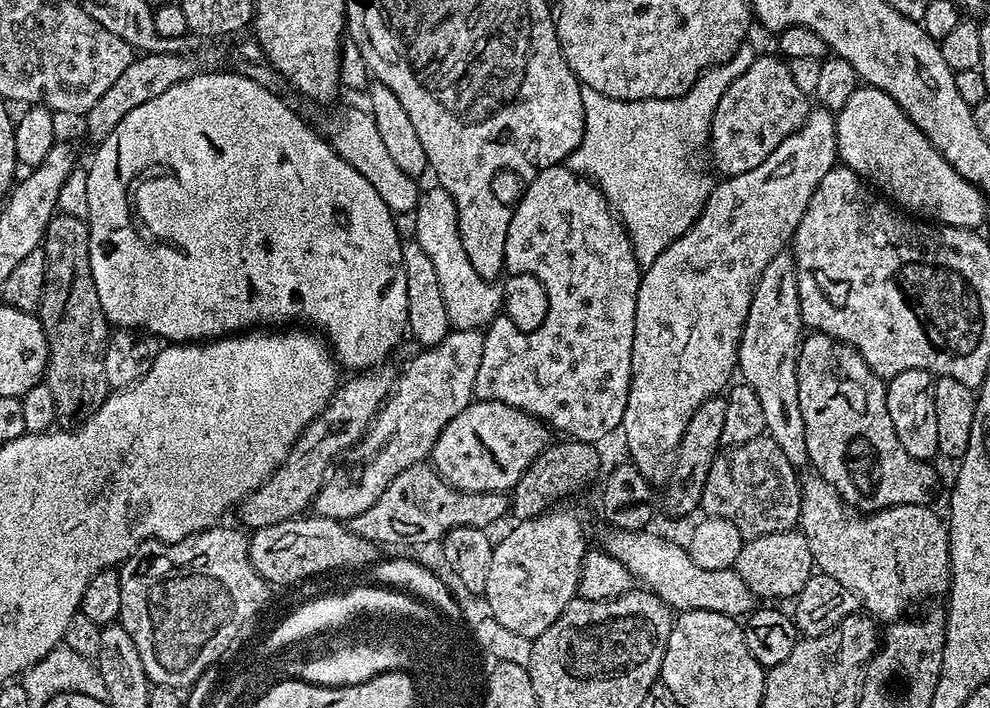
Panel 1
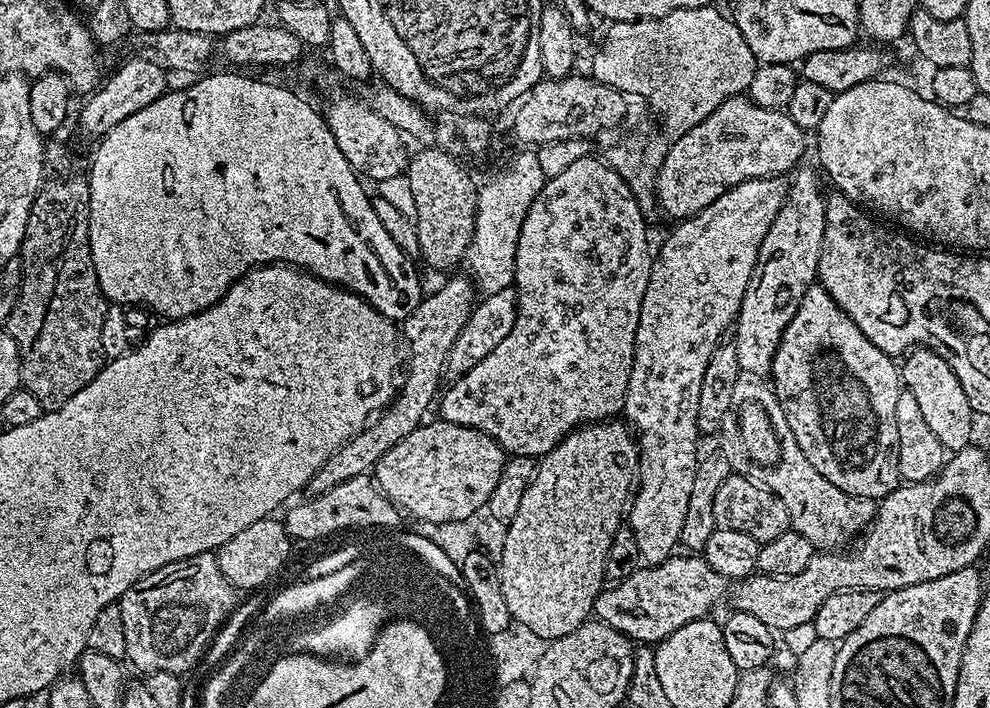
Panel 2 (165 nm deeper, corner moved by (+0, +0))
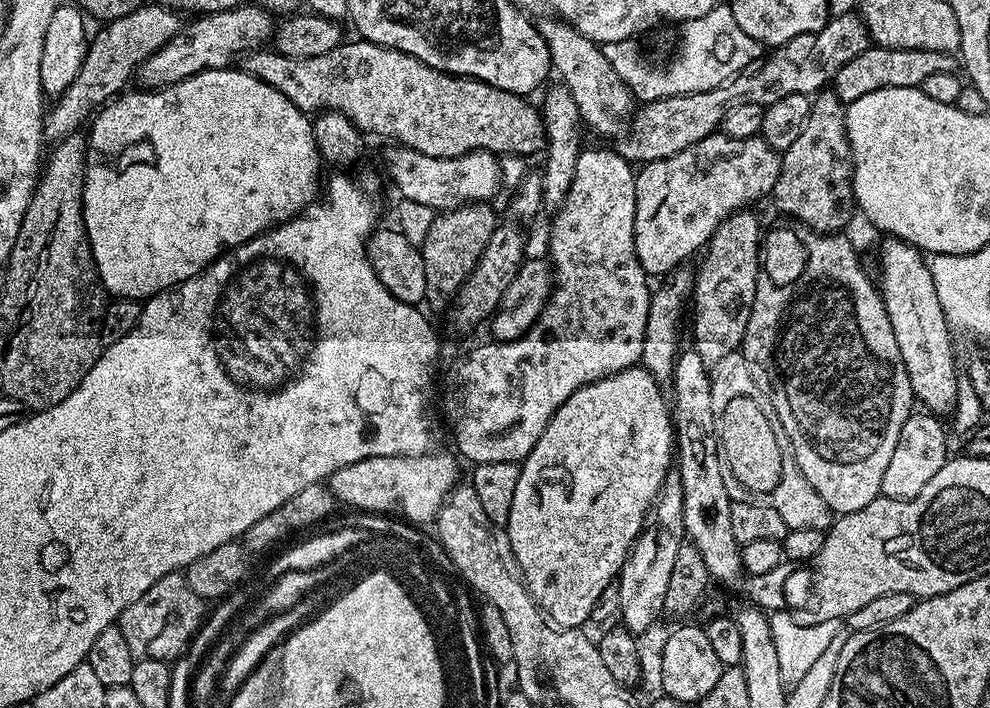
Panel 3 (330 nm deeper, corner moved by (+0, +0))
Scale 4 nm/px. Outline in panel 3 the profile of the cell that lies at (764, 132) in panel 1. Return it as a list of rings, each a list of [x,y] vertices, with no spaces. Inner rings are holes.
[[[713,134],[694,142],[686,150],[670,158],[651,160],[636,172],[636,209],[634,210],[634,246],[642,270],[650,278],[667,277],[688,259],[699,253],[712,239],[714,230],[733,212],[747,209],[751,200],[767,197],[774,182],[778,182],[780,162],[779,151],[771,148],[761,135],[750,138],[734,138]]]

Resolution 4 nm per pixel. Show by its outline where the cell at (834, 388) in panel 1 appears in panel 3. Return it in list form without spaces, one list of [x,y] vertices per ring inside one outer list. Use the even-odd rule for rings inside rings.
[[[784,223],[788,224],[774,229],[769,236],[767,233],[762,240],[762,271],[756,283],[750,322],[746,322],[742,351],[750,366],[750,374],[754,374],[754,382],[766,386],[770,402],[782,422],[782,430],[786,430],[786,438],[790,438],[792,443],[798,470],[802,470],[806,482],[810,482],[810,486],[818,490],[822,502],[826,502],[826,506],[832,513],[843,514],[862,510],[862,506],[870,506],[870,502],[874,502],[880,495],[882,474],[886,474],[886,466],[890,466],[890,458],[894,458],[894,446],[898,446],[898,434],[902,434],[902,426],[906,418],[914,411],[910,378],[902,362],[902,353],[898,350],[898,341],[894,339],[894,329],[890,327],[884,298],[873,277],[871,280],[867,270],[860,265],[860,256],[856,253],[855,246],[844,237],[844,234],[815,232],[813,228],[805,228],[803,224]]]

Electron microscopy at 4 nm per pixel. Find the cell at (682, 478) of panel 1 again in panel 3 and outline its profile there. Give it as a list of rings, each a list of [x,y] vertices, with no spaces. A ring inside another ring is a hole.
[[[752,210],[733,212],[716,227],[703,256],[701,272],[694,278],[696,317],[692,320],[692,334],[696,338],[694,350],[702,362],[715,366],[722,362],[722,358],[726,358],[726,354],[737,351],[744,343],[746,322],[750,322],[756,283],[762,271],[762,231],[759,218]]]

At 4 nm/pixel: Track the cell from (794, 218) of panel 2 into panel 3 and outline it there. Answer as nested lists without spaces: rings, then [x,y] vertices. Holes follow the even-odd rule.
[[[821,90],[815,93],[804,129],[793,145],[782,152],[778,182],[774,182],[770,193],[771,199],[776,199],[777,206],[788,215],[785,217],[803,224],[805,228],[813,228],[815,232],[839,233],[851,222],[852,215],[857,215],[858,212],[852,185],[852,151],[844,125],[844,110],[845,105],[841,104],[835,92]]]

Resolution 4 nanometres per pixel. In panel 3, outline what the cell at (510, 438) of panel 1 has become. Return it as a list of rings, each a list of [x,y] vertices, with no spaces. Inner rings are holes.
[[[436,450],[423,456],[362,458],[362,462],[336,469],[326,483],[341,505],[361,508],[364,514],[395,514],[413,525],[423,526],[427,520],[435,521],[448,495],[457,487],[461,461],[449,452]]]

